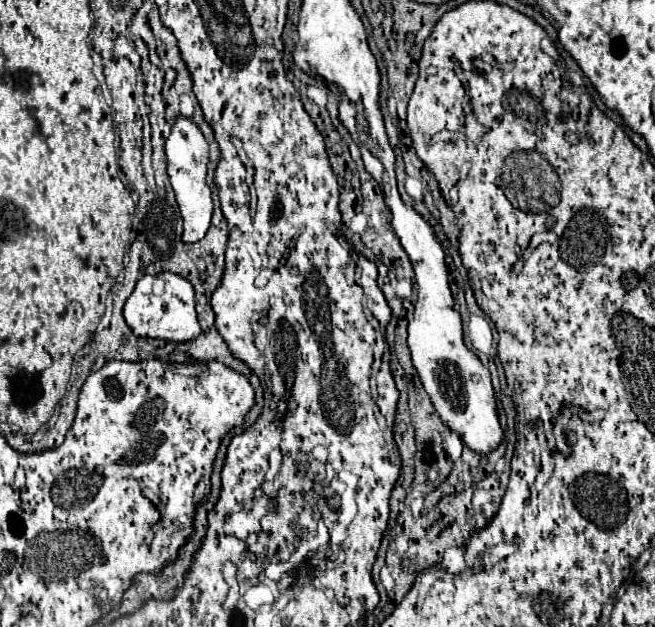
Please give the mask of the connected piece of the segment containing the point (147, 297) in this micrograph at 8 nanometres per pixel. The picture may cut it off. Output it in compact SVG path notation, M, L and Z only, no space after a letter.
M172 272L142 276L126 300L124 318L136 336L160 338L168 342L188 342L200 334L200 324L194 310L194 288L188 280Z

